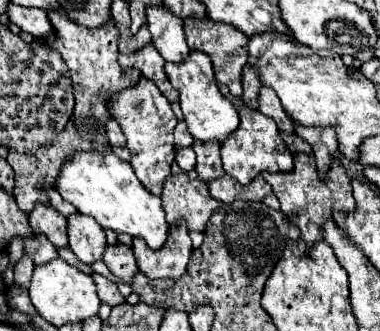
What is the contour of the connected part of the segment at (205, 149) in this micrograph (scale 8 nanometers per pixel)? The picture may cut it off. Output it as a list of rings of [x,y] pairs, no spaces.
[[[195,140],[193,142],[193,150],[197,154],[195,170],[197,170],[199,178],[205,180],[205,182],[211,182],[211,180],[221,178],[225,174],[223,172],[223,164],[221,164],[219,148],[221,148],[219,140],[207,140],[207,142]]]

